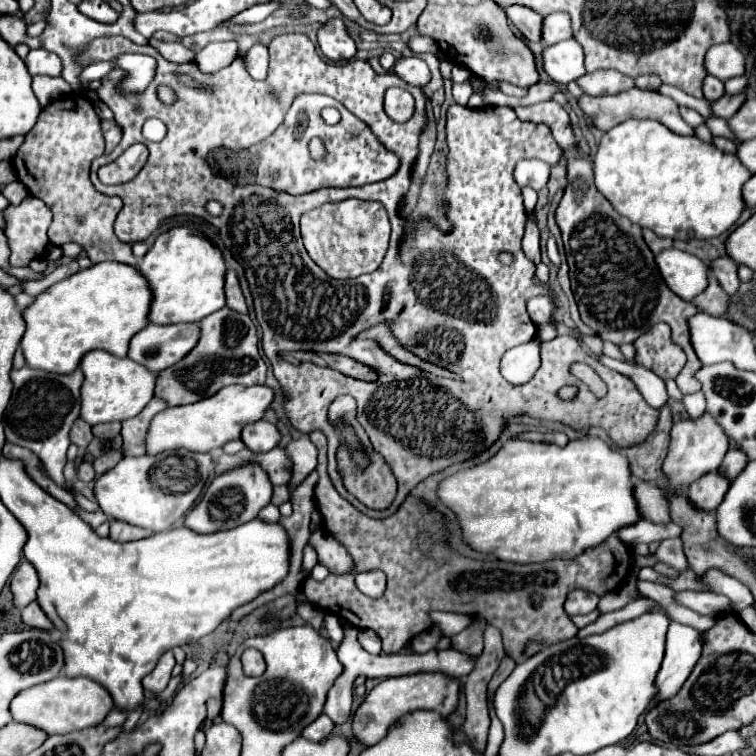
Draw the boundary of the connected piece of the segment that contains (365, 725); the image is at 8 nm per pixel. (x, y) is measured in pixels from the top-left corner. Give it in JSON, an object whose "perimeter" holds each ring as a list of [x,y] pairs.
{"perimeter":[[[417,673],[397,679],[395,677],[385,679],[371,689],[371,693],[355,711],[351,731],[361,745],[371,747],[385,737],[389,725],[395,723],[401,715],[417,709],[435,709],[441,711],[443,715],[451,715],[457,707],[457,699],[459,699],[459,681],[453,681],[451,677],[441,677],[441,673]]]}

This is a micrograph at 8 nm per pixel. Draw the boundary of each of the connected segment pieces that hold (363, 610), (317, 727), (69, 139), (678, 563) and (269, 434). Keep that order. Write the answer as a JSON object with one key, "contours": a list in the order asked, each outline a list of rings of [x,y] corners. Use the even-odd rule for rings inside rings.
{"contours":[[[[311,431],[309,439],[319,449],[319,481],[315,485],[317,509],[323,517],[325,529],[351,555],[353,569],[343,575],[329,573],[323,581],[307,577],[303,581],[301,593],[307,597],[309,603],[321,609],[327,607],[349,625],[357,629],[373,629],[381,637],[385,653],[397,653],[409,639],[431,627],[429,611],[433,601],[433,611],[453,611],[485,617],[489,625],[501,631],[507,657],[511,657],[513,661],[521,661],[531,641],[541,645],[553,645],[557,641],[565,641],[577,635],[579,629],[563,611],[567,593],[571,593],[573,589],[585,589],[603,595],[623,585],[627,571],[631,569],[631,553],[625,543],[621,543],[615,535],[607,537],[593,549],[585,549],[575,559],[545,561],[541,565],[513,565],[505,561],[465,559],[445,547],[439,527],[439,515],[415,497],[407,497],[405,503],[385,519],[371,519],[359,513],[349,501],[345,501],[337,493],[329,475],[325,473],[325,433]],[[369,569],[381,569],[387,575],[387,589],[379,599],[363,595],[355,585],[355,575]],[[533,593],[539,593],[543,597],[539,605],[531,603]]],[[[319,715],[311,725],[307,725],[303,731],[301,731],[301,737],[309,739],[309,741],[323,741],[331,735],[333,731],[333,721],[329,721],[327,715]]],[[[71,91],[49,105],[49,109],[41,111],[35,127],[25,135],[25,143],[19,147],[13,167],[17,179],[31,191],[31,195],[41,197],[53,211],[53,223],[49,227],[49,239],[53,245],[75,241],[89,253],[93,263],[117,261],[135,267],[137,263],[131,245],[121,243],[113,230],[123,206],[121,199],[95,191],[89,179],[91,161],[103,155],[105,141],[95,107],[91,101],[85,101],[83,95],[85,93]]],[[[679,537],[677,539],[663,539],[659,549],[653,555],[633,557],[633,565],[639,567],[639,569],[641,567],[653,567],[655,563],[667,563],[677,571],[685,571],[687,559],[685,559],[685,553],[683,553],[683,541]]],[[[255,421],[255,423],[247,423],[241,431],[241,441],[245,443],[247,449],[251,449],[253,453],[265,453],[271,451],[273,447],[277,447],[279,443],[279,431],[273,423],[269,421]]]]}

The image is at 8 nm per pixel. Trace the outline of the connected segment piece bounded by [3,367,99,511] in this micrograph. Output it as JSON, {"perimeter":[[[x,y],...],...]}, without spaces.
{"perimeter":[[[23,367],[23,369],[11,371],[11,381],[13,381],[13,395],[11,395],[11,401],[3,415],[7,441],[33,451],[41,459],[45,473],[59,487],[69,491],[81,509],[87,509],[87,511],[99,509],[99,505],[95,501],[89,501],[79,491],[71,489],[63,477],[63,467],[67,463],[69,429],[71,429],[73,421],[79,417],[79,405],[81,405],[79,387],[83,381],[81,369],[75,369],[69,375],[57,375],[57,373]]]}

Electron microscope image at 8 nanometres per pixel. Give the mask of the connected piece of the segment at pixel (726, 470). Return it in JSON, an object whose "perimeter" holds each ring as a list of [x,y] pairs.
{"perimeter":[[[729,449],[723,463],[719,465],[717,473],[723,475],[725,479],[733,481],[733,477],[737,477],[737,473],[741,473],[741,469],[745,469],[745,465],[747,465],[745,453],[741,449]]]}

